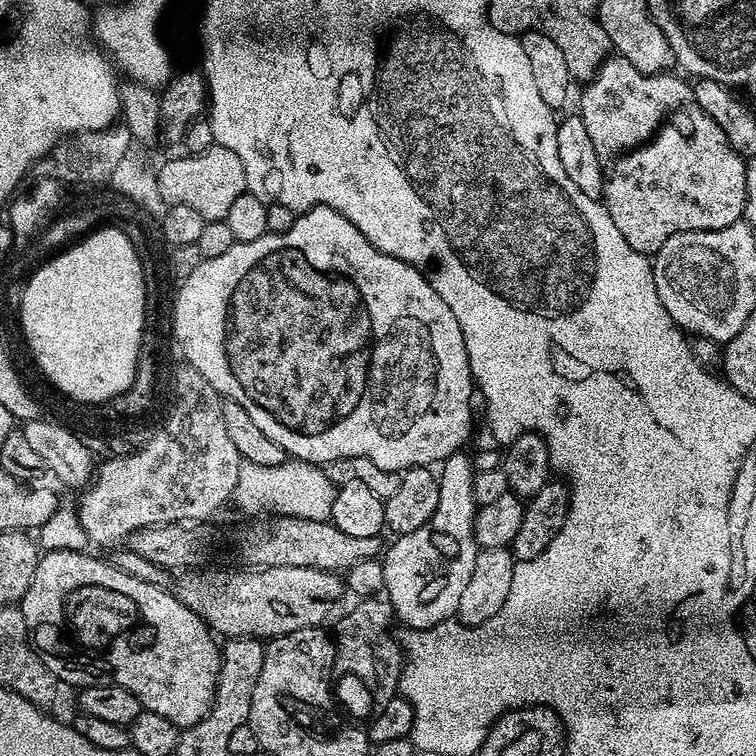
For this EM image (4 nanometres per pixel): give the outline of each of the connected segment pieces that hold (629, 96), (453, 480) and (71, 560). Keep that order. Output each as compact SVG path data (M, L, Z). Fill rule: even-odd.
M609 55L596 77L583 85L578 108L604 175L602 203L610 218L614 218L614 226L618 226L622 238L634 250L645 254L656 253L674 234L722 230L741 219L746 206L745 157L730 146L726 134L722 134L722 126L698 106L692 84L683 75L672 75L667 71L651 76L630 66L626 58Z
M461 450L443 461L438 475L438 510L430 514L430 522L426 526L418 526L405 536L396 536L393 544L383 549L382 563L384 565L384 591L392 606L395 619L404 623L405 629L433 628L444 620L451 620L456 615L456 607L462 598L464 587L470 583L470 573L474 570L474 558L478 545L474 538L474 518L478 505L474 502L474 478L477 469L472 468L472 460L467 451Z
M54 549L52 551L45 551L39 557L37 568L30 578L28 589L24 592L24 597L20 600L18 607L22 618L26 622L28 638L32 641L32 647L36 649L40 660L56 675L57 681L64 683L65 680L68 684L76 684L75 686L87 686L105 682L117 684L126 690L130 690L130 694L134 694L134 698L138 698L143 711L162 714L162 718L170 718L170 722L174 722L176 727L181 730L194 726L208 713L212 701L218 695L216 683L220 673L220 654L222 648L218 643L217 637L213 635L208 625L201 620L199 614L191 612L180 601L179 595L172 593L171 596L166 590L167 587L151 584L150 582L142 582L138 578L125 574L122 569L116 567L115 563L108 561L107 564L106 561L99 560L96 556L88 555L87 551L75 552L74 550Z

